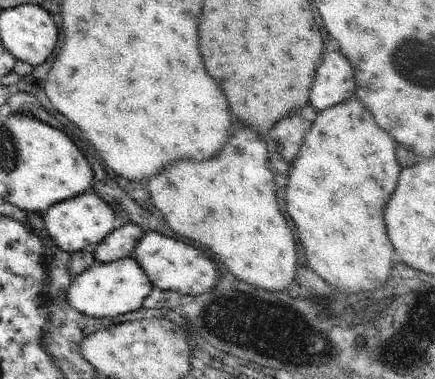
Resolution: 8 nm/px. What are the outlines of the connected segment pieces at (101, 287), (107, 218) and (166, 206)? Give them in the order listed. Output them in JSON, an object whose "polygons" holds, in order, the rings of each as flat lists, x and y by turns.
{"polygons":[[[133,255,108,264,96,263,80,276,73,278,68,288,68,306,76,312,97,318,114,318,142,309,143,302,153,289,148,275]],[[87,190,68,200,51,206,44,214,43,220,48,234,60,248,70,255,75,252,92,249,99,245,112,231,114,231,114,211,96,193]],[[240,128,222,148,218,158,208,162,180,160,148,182,152,204,164,214,168,226,186,236,192,243,206,246,238,280,264,290,284,290,292,282,298,264,296,239,276,200,275,172,268,162,269,152,264,140,250,128]]]}

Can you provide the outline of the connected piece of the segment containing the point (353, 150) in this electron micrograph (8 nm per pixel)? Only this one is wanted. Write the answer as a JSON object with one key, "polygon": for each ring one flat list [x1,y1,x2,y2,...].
{"polygon":[[353,97,317,114,302,142,304,144,300,146,286,176,284,210,298,228,306,262,330,286,340,286,340,290,348,290,348,294,376,290,376,286,386,282,392,270,392,258,398,258,384,226,384,206,396,188,398,174,402,172,396,160,396,140,382,130,360,100]]}

